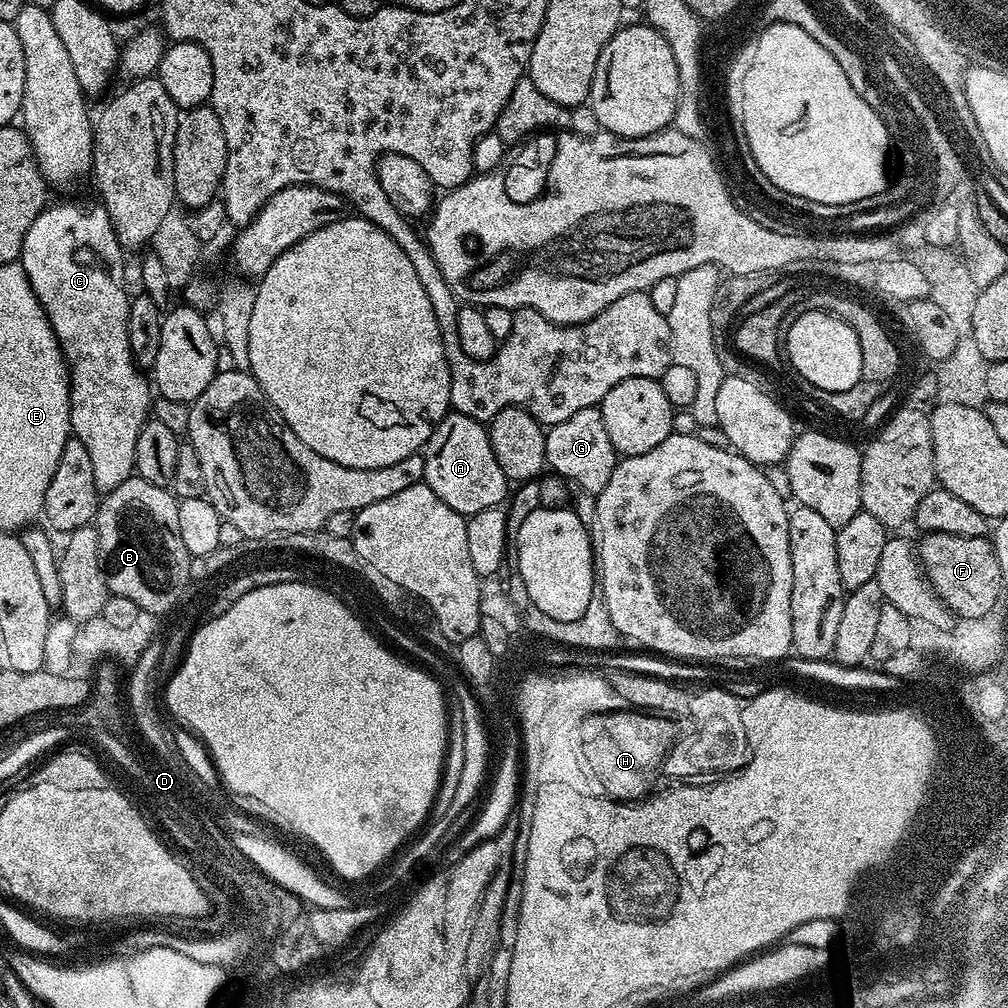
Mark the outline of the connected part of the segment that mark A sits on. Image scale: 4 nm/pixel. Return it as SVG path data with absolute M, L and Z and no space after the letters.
M449 411L424 443L422 455L423 483L459 516L467 518L478 514L478 510L499 508L509 499L510 481L502 474L498 458L494 458L487 427L481 421L461 412Z

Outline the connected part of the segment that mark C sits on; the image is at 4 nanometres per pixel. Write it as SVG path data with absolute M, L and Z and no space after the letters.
M68 200L65 204L49 203L38 214L38 218L34 218L34 226L30 226L30 230L26 230L26 238L22 242L22 250L20 251L19 264L24 268L26 278L30 282L30 286L34 290L34 294L38 298L38 302L43 306L45 314L48 316L50 326L54 330L54 334L60 343L60 349L64 355L64 359L68 361L68 370L70 373L70 422L72 423L71 435L82 442L82 446L86 446L86 451L90 454L90 463L94 469L94 486L102 493L107 494L110 490L114 490L118 486L122 486L122 482L126 482L126 478L130 478L136 472L136 451L138 450L138 438L145 420L149 419L150 409L154 403L154 392L150 387L145 373L138 367L132 357L130 350L130 342L126 334L126 318L128 317L128 301L130 293L124 289L124 272L120 269L120 263L123 262L125 253L120 247L118 238L114 234L114 226L110 222L110 214L106 214L103 204L93 202L93 204L75 204L74 201Z

